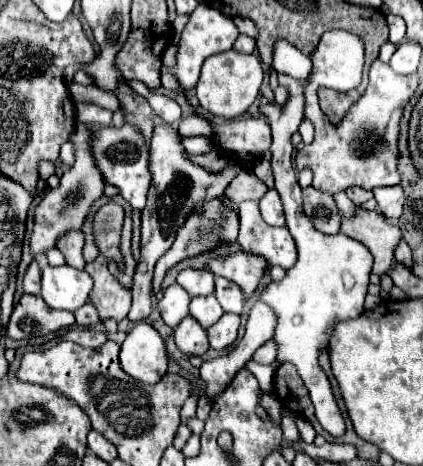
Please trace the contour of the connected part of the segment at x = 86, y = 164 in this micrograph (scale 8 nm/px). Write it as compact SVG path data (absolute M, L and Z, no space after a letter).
M77 124L73 134L69 136L69 140L75 144L75 164L73 168L69 168L63 176L61 176L61 186L57 190L49 190L47 196L41 200L41 204L35 208L35 226L33 226L33 234L31 234L31 252L33 256L39 256L43 252L47 252L49 248L55 246L55 240L69 228L73 230L81 230L81 224L93 204L93 200L97 200L103 194L103 178L99 174L99 170L95 168L95 162L91 158L91 150L89 150L89 130L85 124Z

